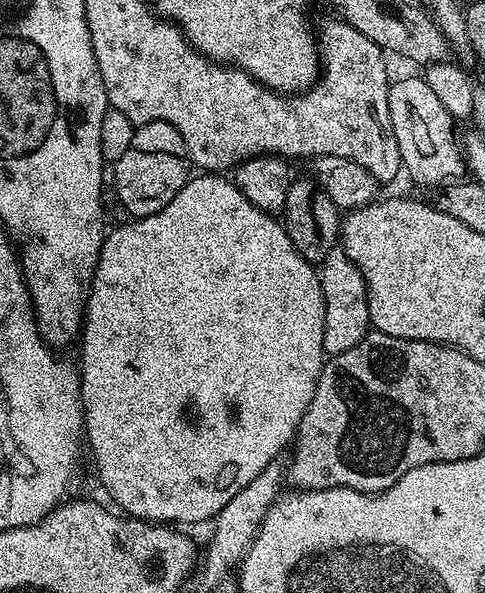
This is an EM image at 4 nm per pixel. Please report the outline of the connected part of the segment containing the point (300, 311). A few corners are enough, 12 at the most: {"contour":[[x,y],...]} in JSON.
{"contour":[[198,173],[105,232],[80,332],[98,479],[213,520],[289,443],[324,297]]}

